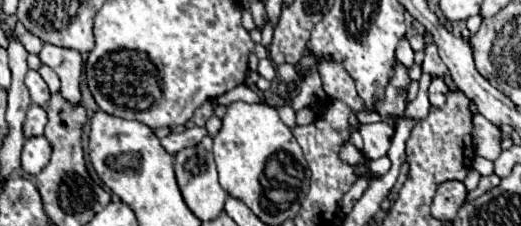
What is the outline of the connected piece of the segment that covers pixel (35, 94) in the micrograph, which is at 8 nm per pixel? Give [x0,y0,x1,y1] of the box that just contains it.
[25,69,51,107]

